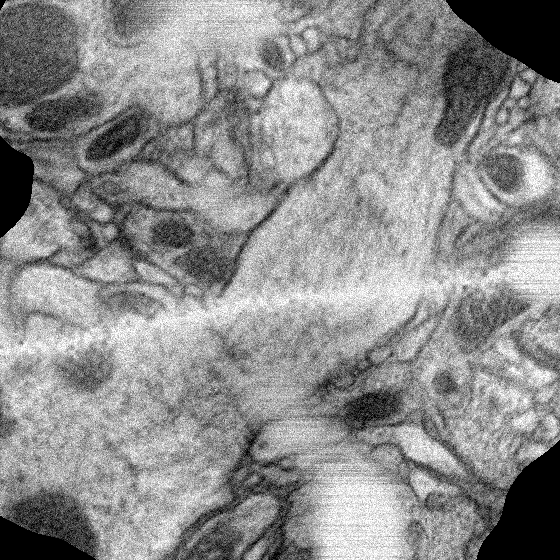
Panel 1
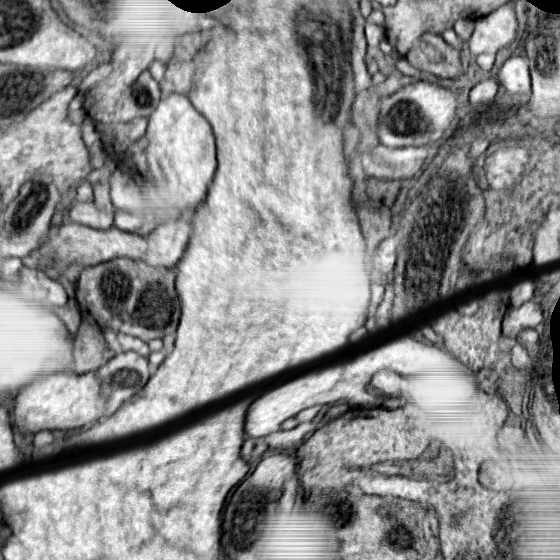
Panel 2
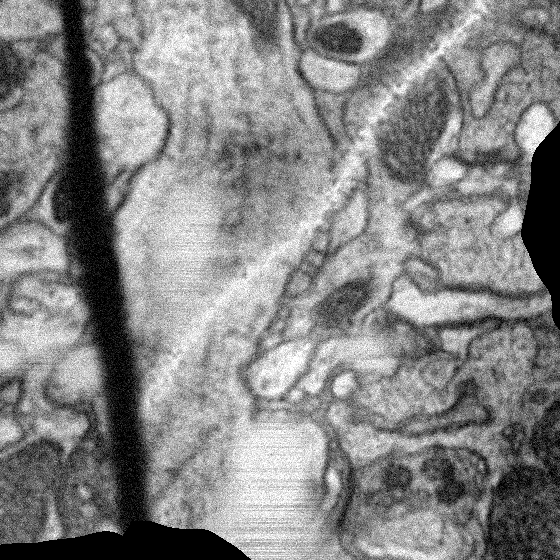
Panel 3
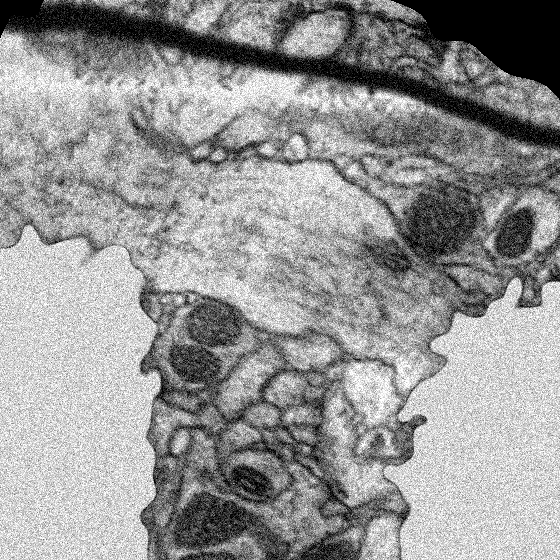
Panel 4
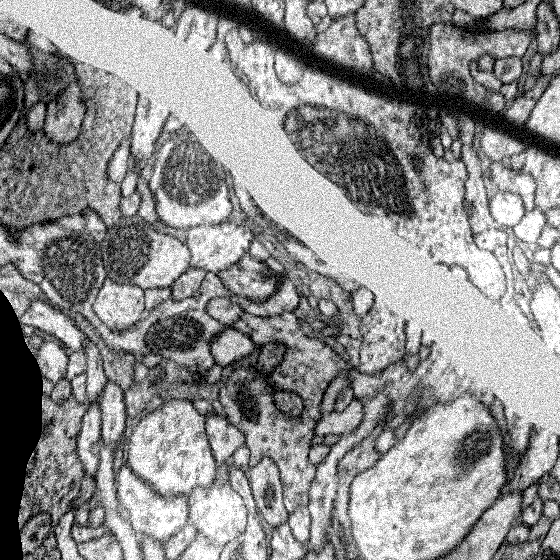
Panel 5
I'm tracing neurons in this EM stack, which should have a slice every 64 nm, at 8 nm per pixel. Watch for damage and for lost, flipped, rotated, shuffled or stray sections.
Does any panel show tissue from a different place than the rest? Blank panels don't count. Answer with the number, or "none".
5

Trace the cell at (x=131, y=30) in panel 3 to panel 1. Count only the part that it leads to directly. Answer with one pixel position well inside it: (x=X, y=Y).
(x=346, y=47)

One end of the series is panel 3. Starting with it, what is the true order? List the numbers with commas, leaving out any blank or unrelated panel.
3, 1, 2, 4

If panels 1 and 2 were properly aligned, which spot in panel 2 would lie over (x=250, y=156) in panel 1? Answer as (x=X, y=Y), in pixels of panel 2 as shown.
(x=146, y=193)

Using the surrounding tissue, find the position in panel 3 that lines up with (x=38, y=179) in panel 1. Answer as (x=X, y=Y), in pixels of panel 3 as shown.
(x=24, y=271)

